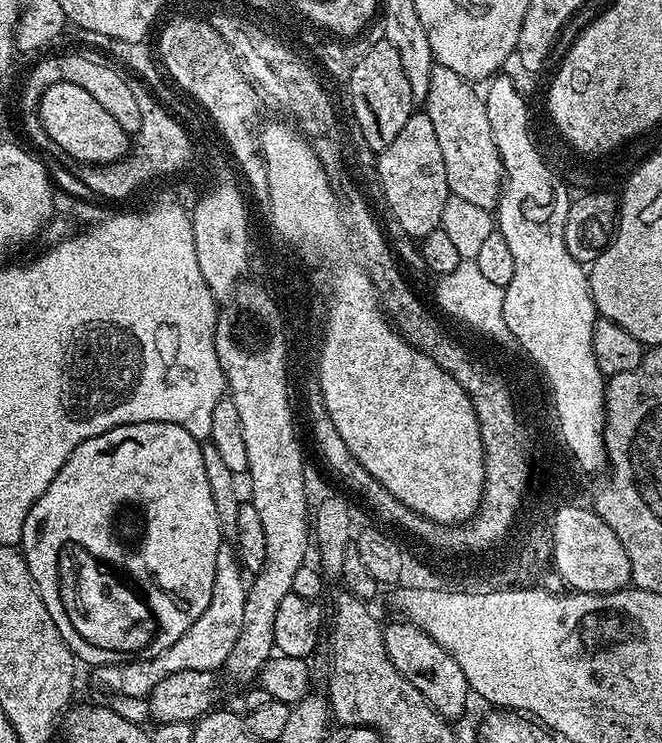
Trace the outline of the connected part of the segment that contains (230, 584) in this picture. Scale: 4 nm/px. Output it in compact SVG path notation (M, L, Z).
M221 543L210 606L202 610L202 618L198 618L198 622L194 622L194 626L190 626L190 630L186 630L186 634L182 634L182 638L178 638L178 642L174 642L174 646L170 646L162 654L151 658L132 658L118 664L99 665L95 669L97 682L108 694L147 697L154 686L170 674L178 674L182 670L210 672L223 669L230 650L234 650L238 630L242 630L242 613L246 606L247 593L246 573L235 547Z

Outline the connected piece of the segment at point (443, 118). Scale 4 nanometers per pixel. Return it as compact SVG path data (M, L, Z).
M436 64L430 74L426 111L430 123L434 125L438 146L442 149L442 162L446 162L449 193L466 198L466 202L474 206L492 210L496 207L496 197L504 183L504 167L494 146L484 96L476 93L476 88L477 85L465 76L454 74L454 70L446 70L446 66Z

